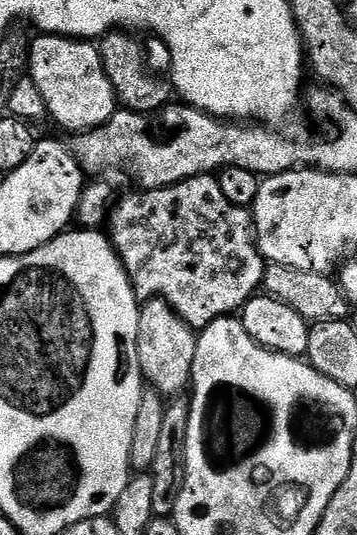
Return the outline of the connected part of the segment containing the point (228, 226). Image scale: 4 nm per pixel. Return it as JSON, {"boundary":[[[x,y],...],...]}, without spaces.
{"boundary":[[[206,174],[195,178],[187,178],[186,180],[180,180],[177,184],[172,184],[159,190],[151,190],[150,192],[133,190],[130,196],[125,196],[121,201],[119,200],[112,205],[111,211],[108,213],[107,235],[112,240],[113,249],[115,249],[117,256],[127,270],[129,281],[135,290],[138,301],[144,302],[158,298],[166,300],[179,314],[179,318],[183,318],[183,322],[187,322],[189,327],[194,330],[200,330],[219,318],[240,313],[241,309],[245,307],[245,303],[251,297],[258,295],[259,289],[265,283],[267,261],[257,248],[257,238],[253,231],[253,213],[249,208],[240,208],[231,202],[227,202],[227,197],[223,195],[223,190],[219,190],[219,182],[216,175]]]}

